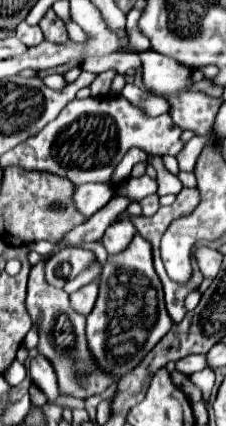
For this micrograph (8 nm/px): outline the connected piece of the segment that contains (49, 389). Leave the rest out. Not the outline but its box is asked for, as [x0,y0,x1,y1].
[29,355,59,399]

